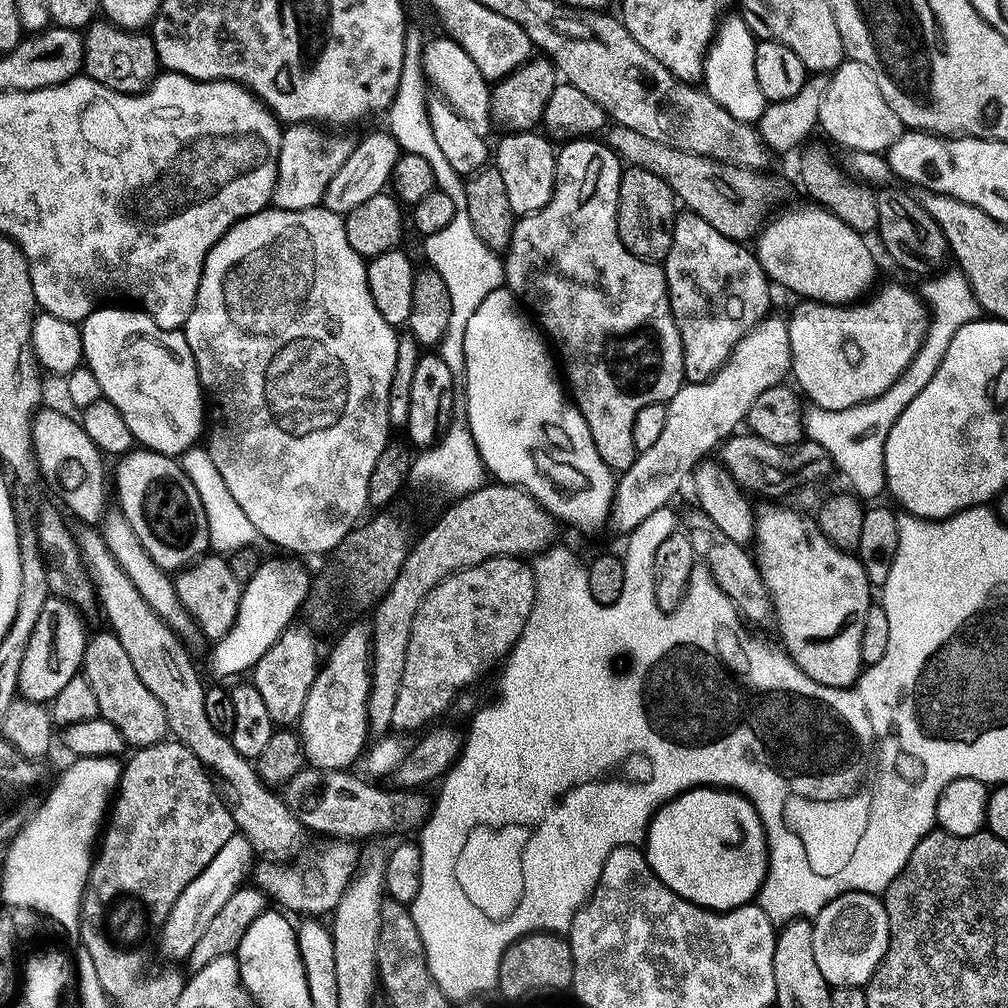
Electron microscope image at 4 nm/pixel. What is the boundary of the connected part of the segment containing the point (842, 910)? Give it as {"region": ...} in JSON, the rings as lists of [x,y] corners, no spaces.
{"region":[[[843,892],[814,917],[815,961],[832,988],[864,986],[888,949],[888,915],[883,899],[870,892]]]}

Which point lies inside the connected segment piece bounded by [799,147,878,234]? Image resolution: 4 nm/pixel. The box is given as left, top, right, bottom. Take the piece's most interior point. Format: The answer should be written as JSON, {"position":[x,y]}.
{"position":[852,201]}

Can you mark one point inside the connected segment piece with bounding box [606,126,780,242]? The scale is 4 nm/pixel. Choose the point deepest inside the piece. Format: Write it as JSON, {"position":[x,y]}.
{"position":[733,199]}

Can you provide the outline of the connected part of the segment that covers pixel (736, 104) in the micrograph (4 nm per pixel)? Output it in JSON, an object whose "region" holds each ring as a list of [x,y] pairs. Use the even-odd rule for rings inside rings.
{"region":[[[741,15],[727,16],[719,23],[712,46],[704,62],[704,88],[728,114],[746,122],[758,122],[765,112],[768,101],[762,94],[757,75],[754,74],[757,39],[749,31]]]}

